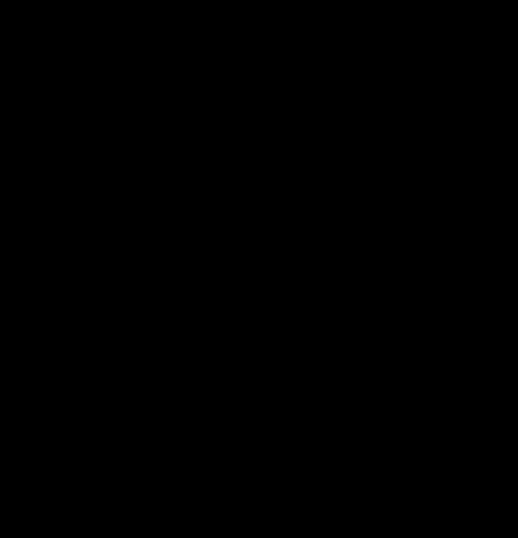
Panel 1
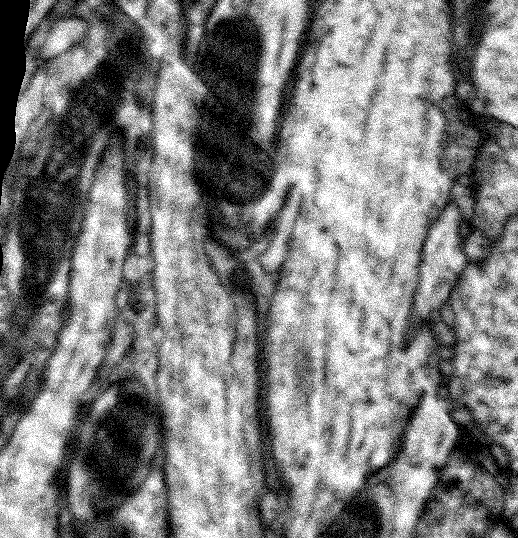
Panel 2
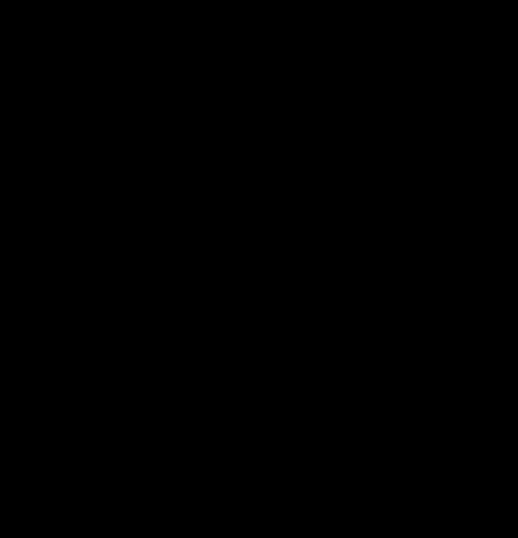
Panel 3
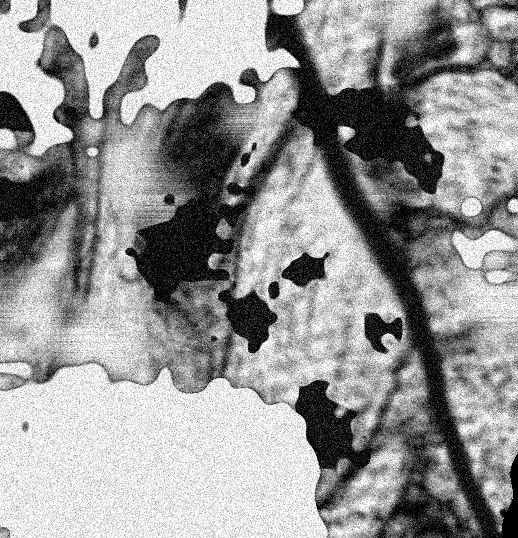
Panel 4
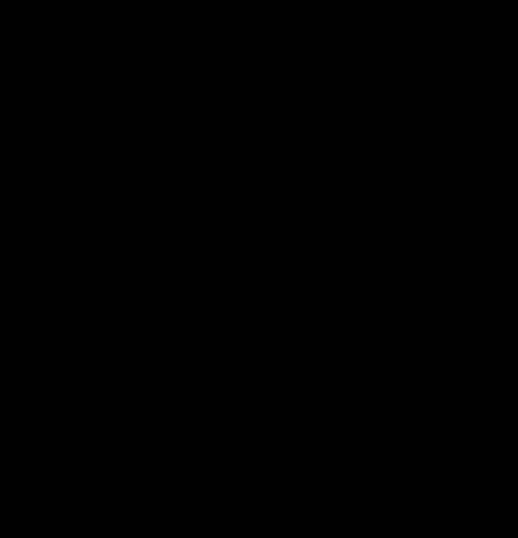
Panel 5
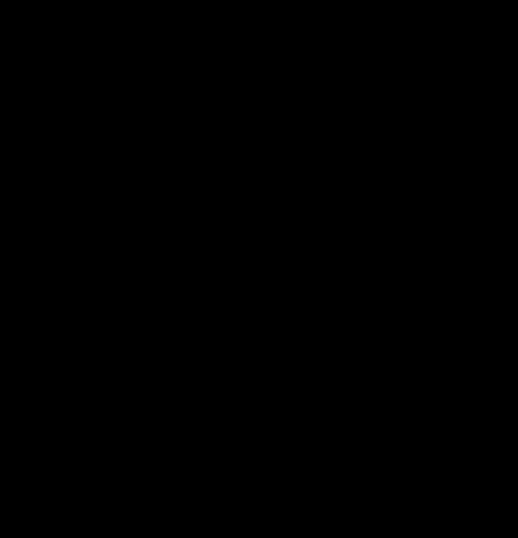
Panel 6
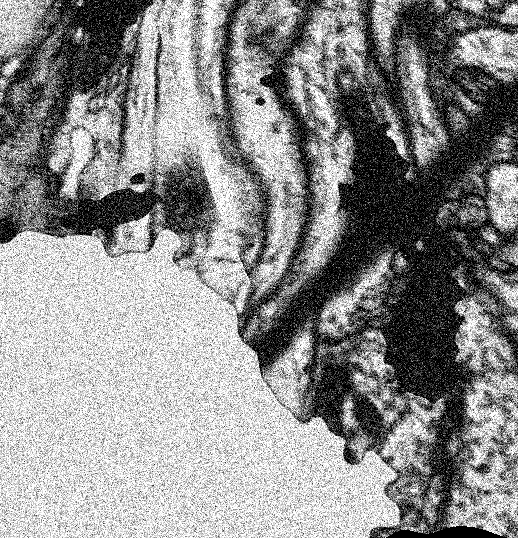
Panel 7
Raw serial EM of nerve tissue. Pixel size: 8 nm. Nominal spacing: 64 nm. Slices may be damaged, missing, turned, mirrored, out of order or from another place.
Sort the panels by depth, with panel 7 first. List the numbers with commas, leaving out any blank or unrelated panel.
7, 2, 4

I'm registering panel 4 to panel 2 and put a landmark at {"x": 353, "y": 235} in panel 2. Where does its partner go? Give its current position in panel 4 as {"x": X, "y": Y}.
{"x": 316, "y": 337}

